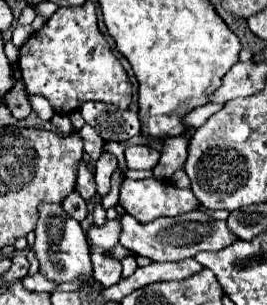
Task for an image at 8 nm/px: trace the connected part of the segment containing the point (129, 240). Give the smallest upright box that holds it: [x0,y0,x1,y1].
[119,211,237,261]

